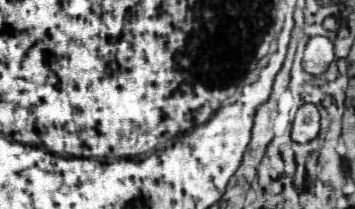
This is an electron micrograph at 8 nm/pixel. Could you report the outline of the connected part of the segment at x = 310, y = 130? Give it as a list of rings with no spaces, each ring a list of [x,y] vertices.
[[[302,105],[296,113],[294,127],[292,127],[292,139],[296,143],[308,143],[318,137],[320,131],[320,113],[316,105]]]

